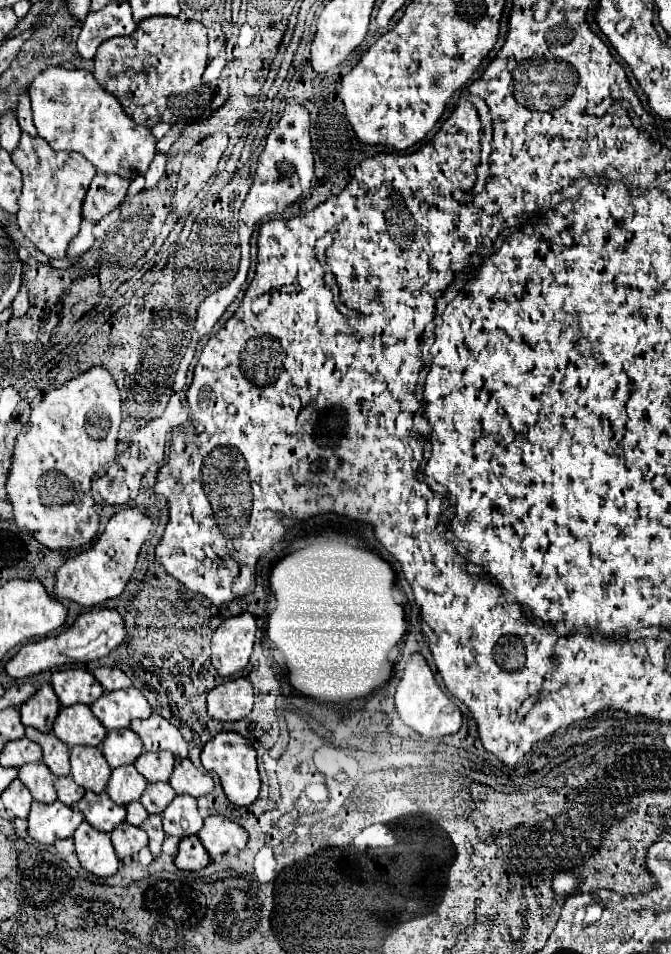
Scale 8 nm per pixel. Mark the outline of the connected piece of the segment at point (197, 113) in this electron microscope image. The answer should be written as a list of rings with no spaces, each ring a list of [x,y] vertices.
[[[156,16],[138,22],[136,32],[126,38],[106,40],[100,44],[94,56],[94,78],[98,84],[108,90],[124,108],[124,112],[138,124],[148,128],[156,126],[158,122],[166,124],[182,124],[182,122],[204,122],[210,118],[210,92],[206,92],[206,84],[202,84],[202,74],[208,66],[208,38],[206,26],[202,22],[182,22],[180,18],[172,16]]]

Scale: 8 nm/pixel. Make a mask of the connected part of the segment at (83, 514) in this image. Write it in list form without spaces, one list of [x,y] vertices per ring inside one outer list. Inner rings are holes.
[[[96,366],[88,372],[68,380],[42,396],[40,404],[32,408],[32,416],[24,432],[16,440],[14,460],[8,478],[8,496],[14,506],[14,518],[22,532],[32,534],[42,546],[52,550],[68,550],[90,544],[98,532],[98,512],[90,492],[92,476],[116,456],[118,428],[122,422],[122,400],[112,376]]]

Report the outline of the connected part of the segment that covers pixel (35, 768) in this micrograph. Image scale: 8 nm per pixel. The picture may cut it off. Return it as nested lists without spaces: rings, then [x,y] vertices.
[[[34,762],[34,764],[24,764],[18,772],[18,778],[24,782],[24,786],[32,792],[34,800],[38,802],[54,802],[56,800],[56,790],[54,790],[54,776],[46,768],[44,762]]]

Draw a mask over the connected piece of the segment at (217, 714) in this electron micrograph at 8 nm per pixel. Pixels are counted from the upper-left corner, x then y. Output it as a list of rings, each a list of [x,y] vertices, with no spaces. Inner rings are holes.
[[[246,678],[228,680],[208,692],[208,714],[222,722],[242,720],[250,714],[252,702],[254,690]]]

